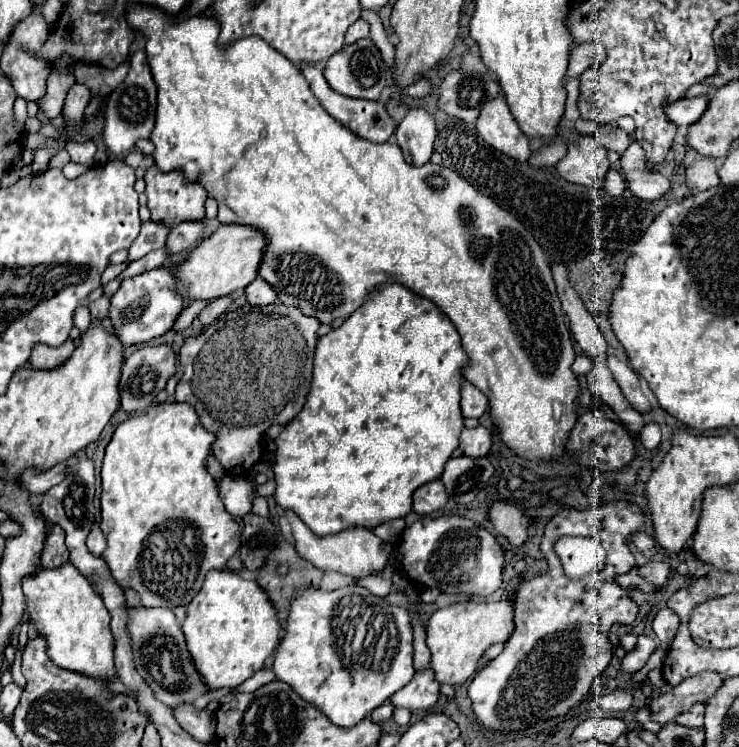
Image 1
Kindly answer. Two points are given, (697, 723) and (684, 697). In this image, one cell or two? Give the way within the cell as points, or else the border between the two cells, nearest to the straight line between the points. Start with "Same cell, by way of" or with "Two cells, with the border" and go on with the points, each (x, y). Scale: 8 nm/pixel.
Two cells, with the border (675, 720), (681, 713), (688, 711), (693, 705), (696, 705), (697, 703), (704, 703)

